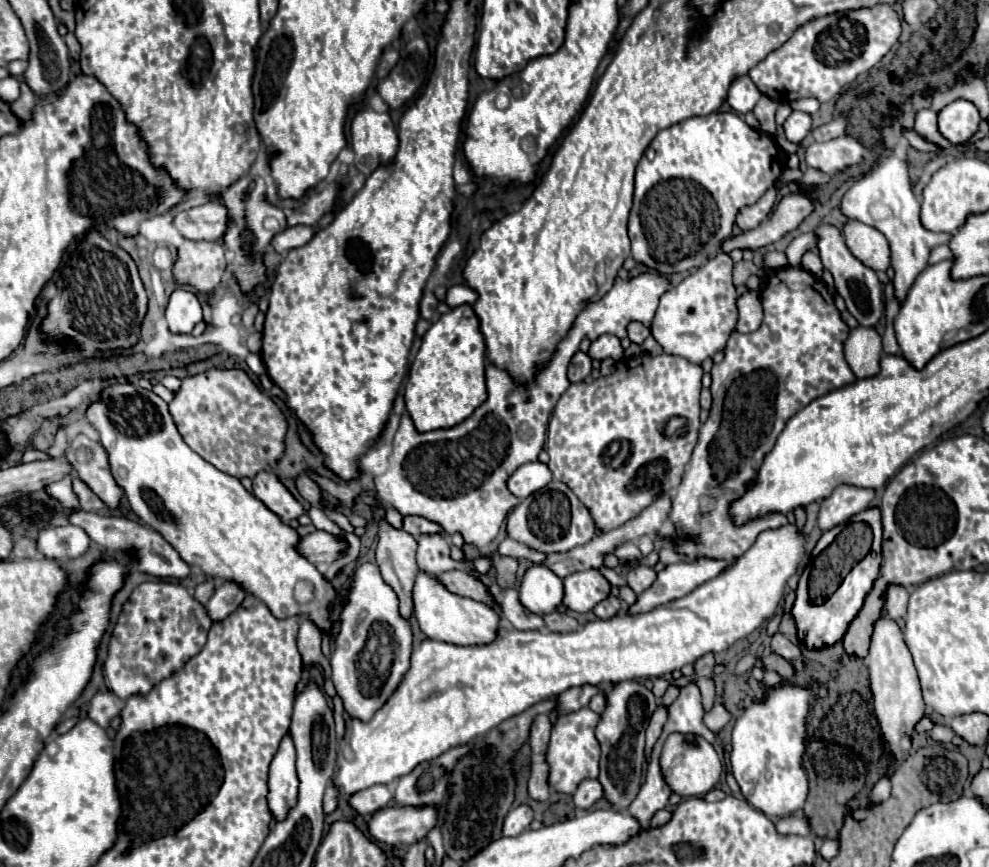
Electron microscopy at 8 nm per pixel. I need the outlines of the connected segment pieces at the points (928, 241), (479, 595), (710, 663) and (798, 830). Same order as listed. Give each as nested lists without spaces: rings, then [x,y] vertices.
[[[889,156],[879,158],[871,172],[863,180],[855,182],[841,200],[841,210],[847,218],[861,220],[869,226],[875,226],[885,234],[891,246],[891,266],[895,270],[895,294],[899,300],[905,298],[907,290],[915,282],[917,274],[925,270],[927,258],[933,246],[947,244],[951,234],[935,234],[921,226],[919,222],[919,202],[913,196],[913,186],[909,180],[909,162],[905,158]]]
[[[451,570],[451,572],[443,572],[437,576],[441,584],[445,584],[447,590],[459,594],[459,596],[467,596],[471,600],[481,600],[487,606],[491,606],[493,610],[499,608],[499,602],[493,598],[493,594],[489,594],[489,588],[479,582],[477,578],[473,578],[471,574],[463,572],[463,570]]]
[[[703,654],[695,664],[695,672],[691,676],[681,676],[677,680],[671,680],[673,686],[687,686],[689,682],[695,682],[703,694],[703,706],[705,710],[711,710],[713,702],[715,702],[715,680],[713,680],[713,666],[715,666],[715,658],[713,654]]]
[[[791,814],[791,816],[779,818],[775,822],[775,826],[777,826],[777,830],[781,834],[801,834],[801,836],[809,836],[809,832],[811,832],[811,822],[807,820],[805,814],[801,814],[801,816]]]

